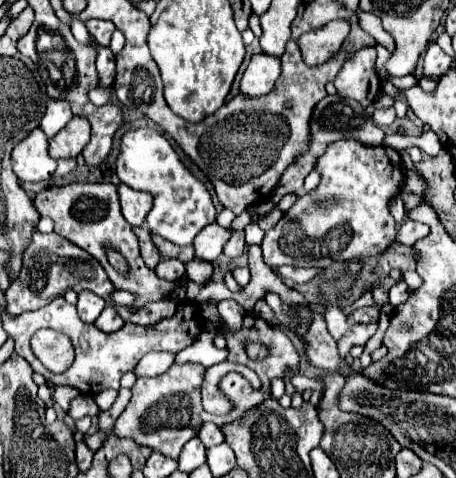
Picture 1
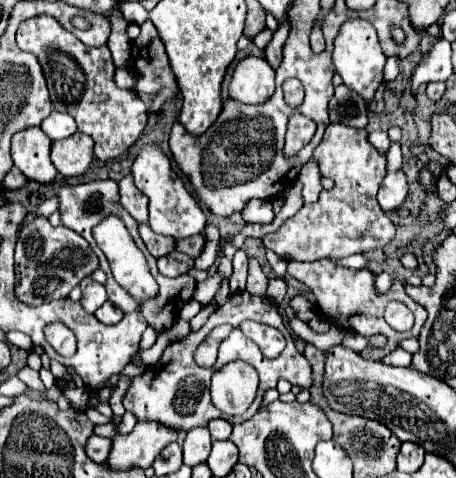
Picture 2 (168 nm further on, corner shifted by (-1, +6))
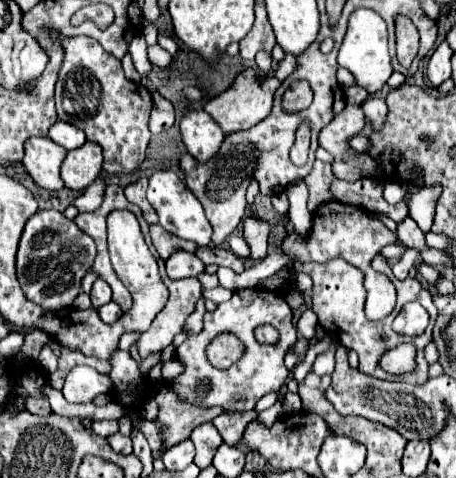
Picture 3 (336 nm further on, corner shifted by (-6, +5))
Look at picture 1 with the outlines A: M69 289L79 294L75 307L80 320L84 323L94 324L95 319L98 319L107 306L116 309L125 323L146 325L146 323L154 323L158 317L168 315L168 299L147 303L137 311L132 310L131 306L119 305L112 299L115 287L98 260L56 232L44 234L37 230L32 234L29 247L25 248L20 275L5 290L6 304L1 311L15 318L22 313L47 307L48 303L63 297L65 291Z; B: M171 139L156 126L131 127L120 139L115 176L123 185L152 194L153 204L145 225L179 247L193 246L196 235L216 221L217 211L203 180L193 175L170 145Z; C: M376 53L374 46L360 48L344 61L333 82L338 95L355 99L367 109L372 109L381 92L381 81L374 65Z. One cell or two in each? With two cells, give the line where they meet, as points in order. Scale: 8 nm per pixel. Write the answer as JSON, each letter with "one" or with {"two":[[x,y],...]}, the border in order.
{"A":{"two":[[78,293],[81,290],[91,290],[98,294],[107,305]]},"B":"one","C":"one"}

